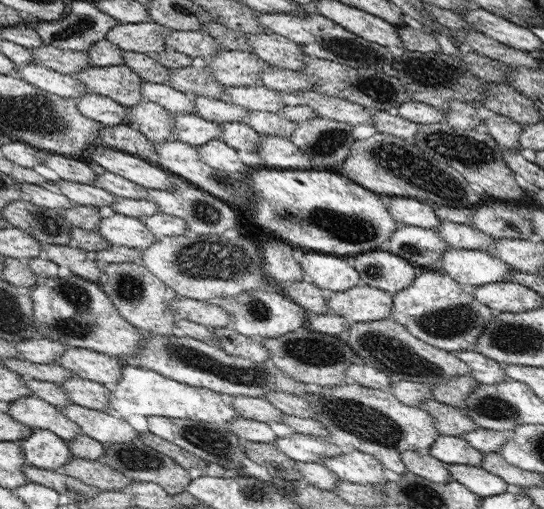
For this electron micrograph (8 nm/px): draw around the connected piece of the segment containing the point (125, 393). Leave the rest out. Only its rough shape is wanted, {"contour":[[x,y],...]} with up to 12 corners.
{"contour":[[124,367],[104,410],[224,424],[231,398]]}

